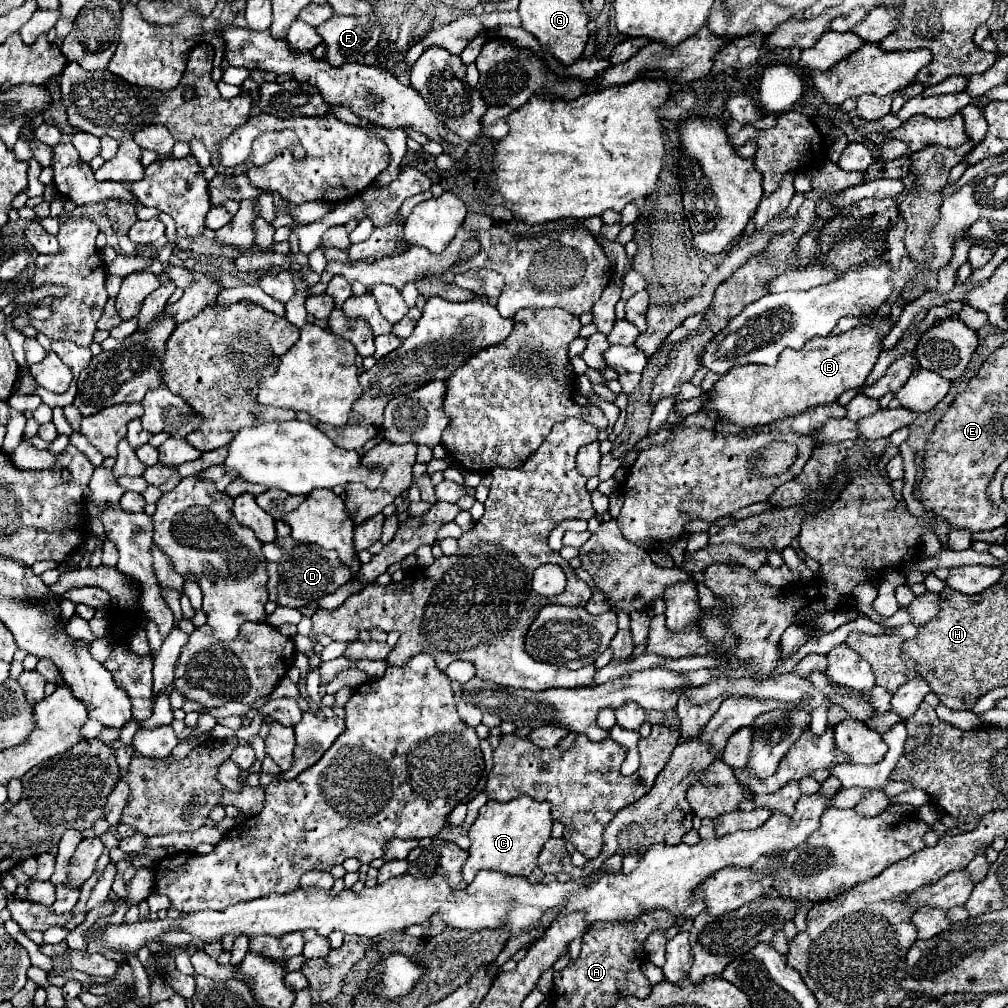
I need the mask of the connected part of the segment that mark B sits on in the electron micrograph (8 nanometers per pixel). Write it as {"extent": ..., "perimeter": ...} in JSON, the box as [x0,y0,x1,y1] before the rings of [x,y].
{"extent":[703,318,893,428],"perimeter":[[[865,318],[857,328],[845,334],[811,338],[801,350],[785,348],[775,366],[747,364],[731,368],[731,372],[721,376],[715,388],[707,392],[703,410],[741,428],[755,428],[787,416],[797,416],[817,404],[831,404],[845,390],[861,388],[865,384],[879,352],[883,350],[881,340],[887,336],[891,326],[893,322],[889,318]]]}

